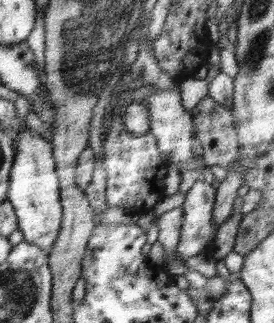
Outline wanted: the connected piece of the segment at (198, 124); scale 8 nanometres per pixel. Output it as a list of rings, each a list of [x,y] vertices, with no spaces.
[[[205,96],[191,112],[193,126],[196,127],[197,139],[202,143],[204,154],[201,160],[206,166],[221,165],[232,167],[236,159],[240,157],[237,133],[233,129],[233,115],[230,110],[209,96]]]

